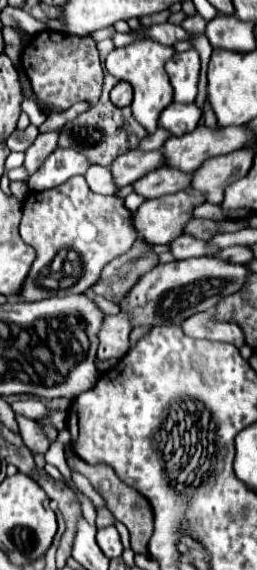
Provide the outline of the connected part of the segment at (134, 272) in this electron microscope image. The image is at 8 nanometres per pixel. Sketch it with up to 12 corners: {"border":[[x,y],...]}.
{"border":[[151,244],[129,252],[103,268],[91,290],[111,302],[125,298],[157,264]]}

